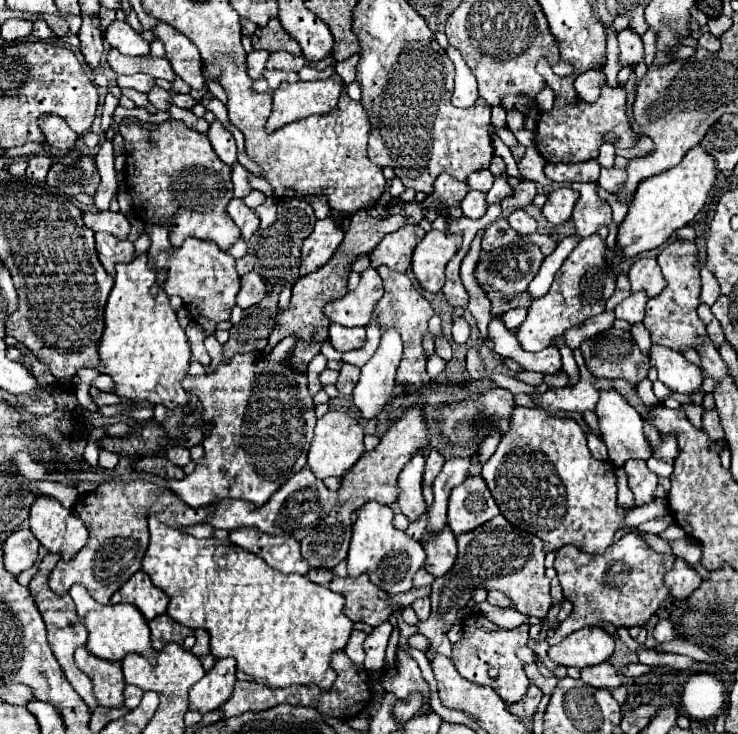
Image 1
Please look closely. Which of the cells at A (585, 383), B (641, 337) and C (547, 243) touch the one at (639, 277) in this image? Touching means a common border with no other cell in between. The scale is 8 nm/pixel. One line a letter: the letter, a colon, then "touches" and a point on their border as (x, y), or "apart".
A: apart
B: apart
C: apart

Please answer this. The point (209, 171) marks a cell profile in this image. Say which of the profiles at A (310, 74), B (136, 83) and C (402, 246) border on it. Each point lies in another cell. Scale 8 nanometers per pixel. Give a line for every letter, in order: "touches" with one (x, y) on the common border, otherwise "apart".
A: apart
B: apart
C: apart

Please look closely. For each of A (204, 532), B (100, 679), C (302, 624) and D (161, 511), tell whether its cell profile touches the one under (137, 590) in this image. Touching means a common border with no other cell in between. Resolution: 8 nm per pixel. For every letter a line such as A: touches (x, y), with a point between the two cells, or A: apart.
A: apart
B: apart
C: touches (158, 588)
D: touches (123, 584)

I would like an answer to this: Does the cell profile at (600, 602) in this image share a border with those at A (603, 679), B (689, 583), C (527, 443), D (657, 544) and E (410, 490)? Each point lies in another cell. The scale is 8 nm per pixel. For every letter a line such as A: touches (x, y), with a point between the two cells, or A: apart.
A: apart
B: touches (664, 577)
C: touches (583, 550)
D: touches (648, 544)
E: apart

